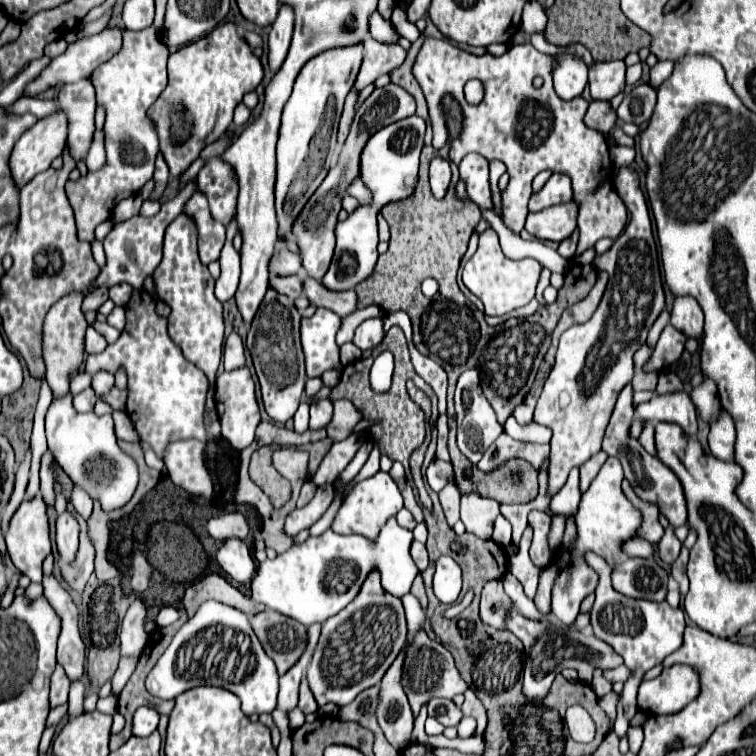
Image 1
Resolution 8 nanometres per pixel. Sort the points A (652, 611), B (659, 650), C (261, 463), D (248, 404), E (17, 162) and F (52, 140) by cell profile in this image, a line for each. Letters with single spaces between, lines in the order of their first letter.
A B
C
D
E F

